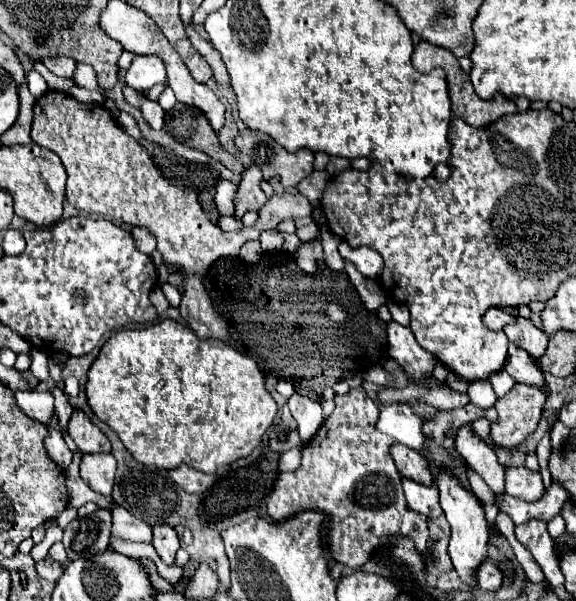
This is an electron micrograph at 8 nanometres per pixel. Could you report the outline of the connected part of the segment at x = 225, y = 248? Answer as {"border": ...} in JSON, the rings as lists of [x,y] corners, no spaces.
{"border":[[[50,90],[46,96],[36,100],[32,142],[60,156],[68,172],[66,198],[74,208],[92,214],[104,214],[106,218],[112,218],[120,224],[148,228],[156,236],[164,262],[184,270],[186,284],[180,314],[200,338],[230,342],[228,324],[214,310],[212,300],[202,286],[208,266],[216,258],[238,256],[242,244],[248,240],[258,240],[262,230],[276,230],[280,220],[312,214],[312,206],[302,194],[274,194],[258,210],[258,220],[254,226],[242,228],[238,232],[222,232],[204,214],[196,192],[164,180],[158,168],[152,164],[148,152],[134,138],[130,138],[102,106],[90,104],[90,108],[86,108],[86,104],[60,90]]]}

